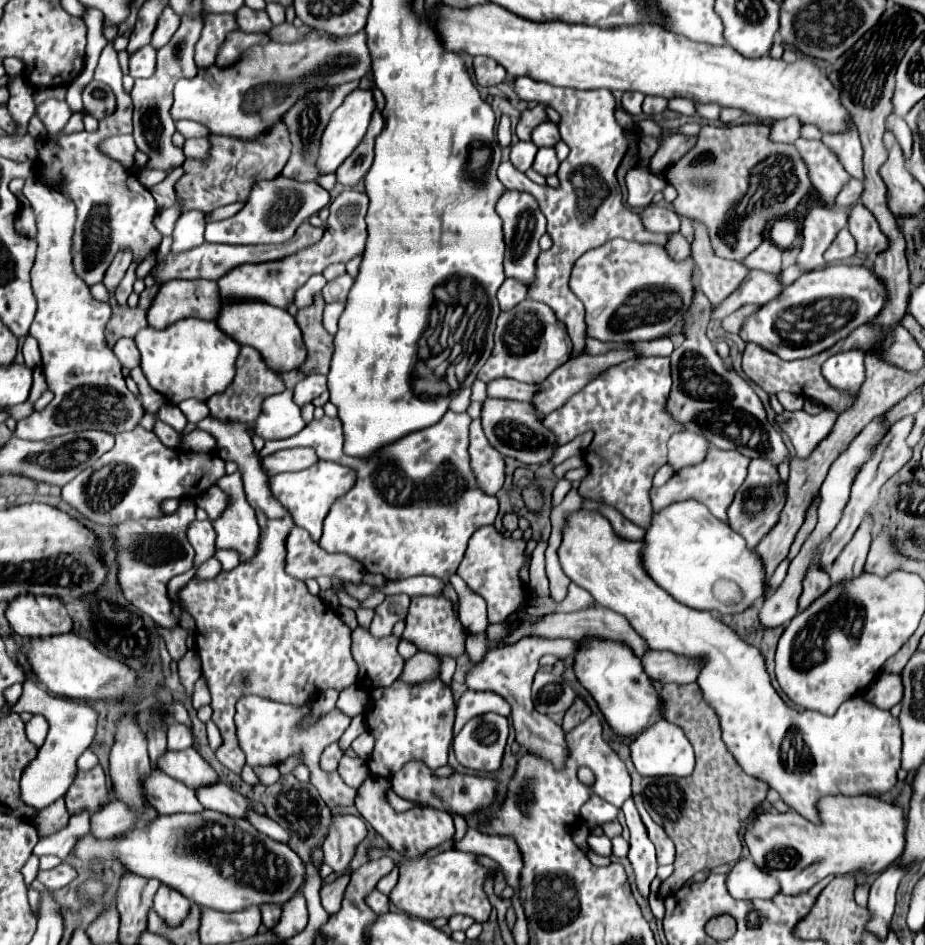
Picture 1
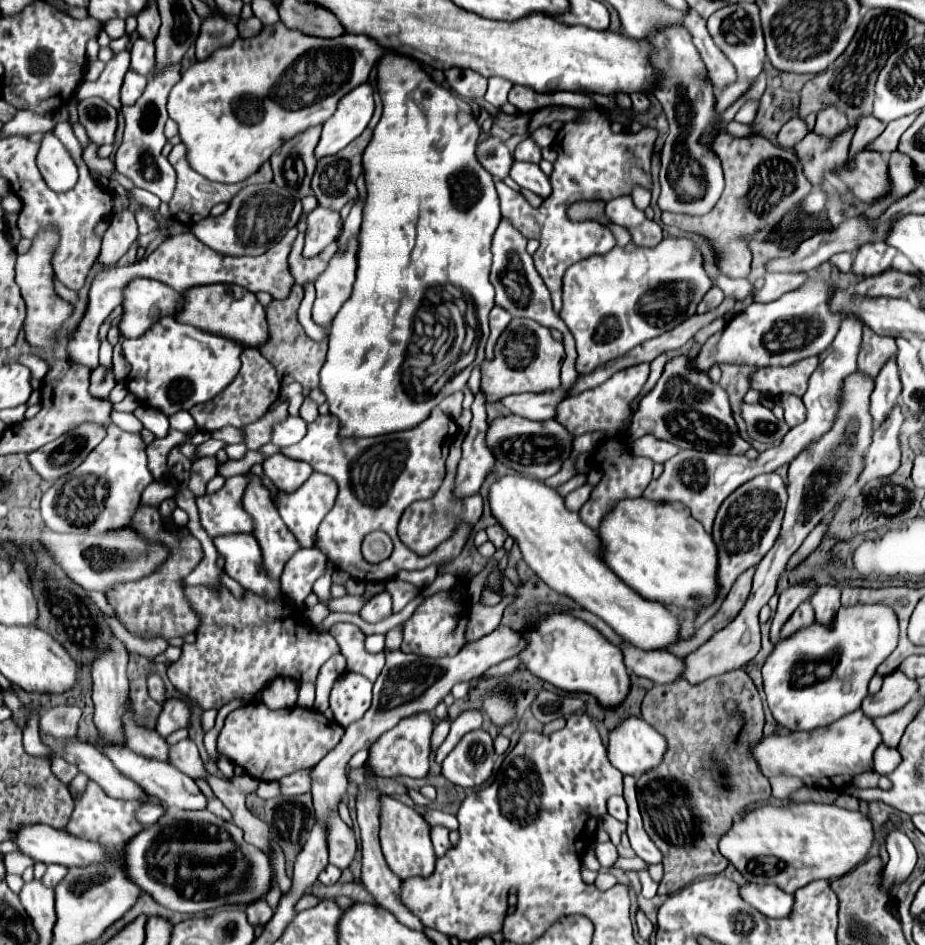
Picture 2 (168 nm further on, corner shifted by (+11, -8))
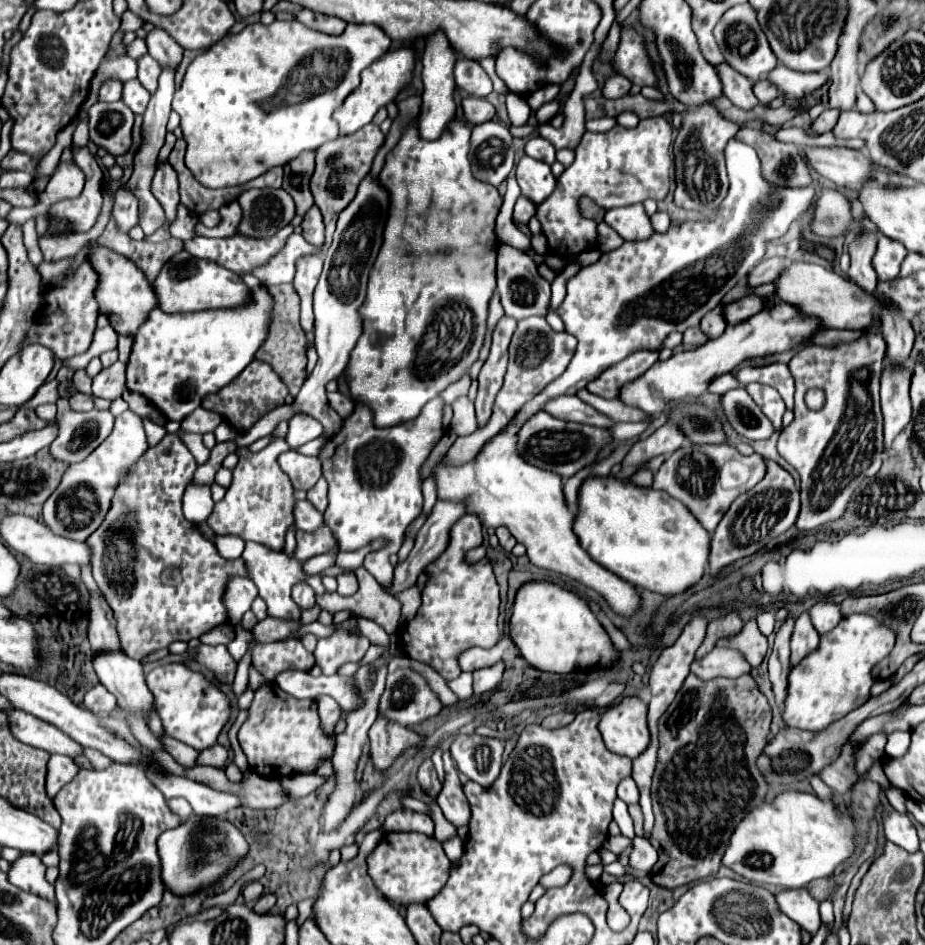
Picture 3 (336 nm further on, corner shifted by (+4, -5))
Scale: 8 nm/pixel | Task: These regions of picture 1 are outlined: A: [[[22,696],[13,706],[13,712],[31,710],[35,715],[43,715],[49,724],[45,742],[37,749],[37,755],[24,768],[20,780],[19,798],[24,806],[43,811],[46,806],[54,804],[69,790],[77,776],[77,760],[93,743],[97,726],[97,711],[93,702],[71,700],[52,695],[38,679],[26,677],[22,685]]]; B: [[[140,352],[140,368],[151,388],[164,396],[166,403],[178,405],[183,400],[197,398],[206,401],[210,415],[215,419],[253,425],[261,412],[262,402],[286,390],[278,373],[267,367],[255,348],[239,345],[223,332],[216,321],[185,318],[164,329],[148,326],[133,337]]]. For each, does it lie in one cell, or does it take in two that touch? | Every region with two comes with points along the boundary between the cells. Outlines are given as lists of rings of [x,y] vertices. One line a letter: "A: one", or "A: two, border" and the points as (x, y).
A: one
B: two, border (240, 345), (234, 361), (234, 375), (230, 384), (221, 391), (210, 395), (205, 400)

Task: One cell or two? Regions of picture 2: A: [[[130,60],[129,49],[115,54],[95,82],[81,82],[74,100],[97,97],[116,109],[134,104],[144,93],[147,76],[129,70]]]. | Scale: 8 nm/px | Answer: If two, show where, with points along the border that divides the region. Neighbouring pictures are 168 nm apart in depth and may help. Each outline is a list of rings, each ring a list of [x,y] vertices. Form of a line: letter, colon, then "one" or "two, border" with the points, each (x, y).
A: two, border (128, 69), (123, 75), (119, 91), (119, 99), (122, 105)

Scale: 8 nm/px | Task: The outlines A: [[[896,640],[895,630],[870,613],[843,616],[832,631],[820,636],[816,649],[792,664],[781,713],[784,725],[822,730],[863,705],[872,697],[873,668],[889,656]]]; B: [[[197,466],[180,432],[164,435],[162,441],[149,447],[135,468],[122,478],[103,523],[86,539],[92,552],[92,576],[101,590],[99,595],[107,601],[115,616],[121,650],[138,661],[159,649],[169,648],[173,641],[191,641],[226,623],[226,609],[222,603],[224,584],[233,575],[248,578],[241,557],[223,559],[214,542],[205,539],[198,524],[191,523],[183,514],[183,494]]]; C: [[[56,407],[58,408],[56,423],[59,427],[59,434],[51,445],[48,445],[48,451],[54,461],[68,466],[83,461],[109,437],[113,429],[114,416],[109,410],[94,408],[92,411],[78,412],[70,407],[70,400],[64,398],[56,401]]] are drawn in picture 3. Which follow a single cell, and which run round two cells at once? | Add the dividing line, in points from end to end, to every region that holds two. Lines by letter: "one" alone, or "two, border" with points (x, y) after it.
A: one
B: one
C: one

